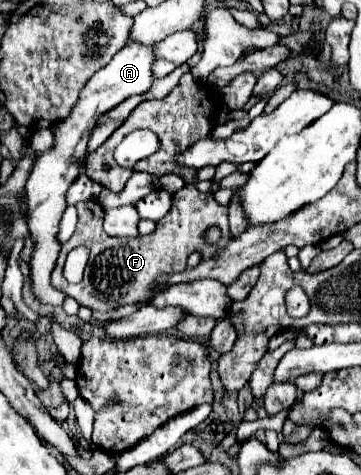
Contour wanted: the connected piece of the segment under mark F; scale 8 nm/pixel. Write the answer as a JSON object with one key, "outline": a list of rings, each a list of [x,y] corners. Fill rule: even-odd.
{"outline":[[[185,186],[172,196],[173,204],[167,216],[157,220],[155,232],[149,236],[141,236],[141,240],[127,240],[127,238],[113,238],[103,232],[103,208],[99,206],[97,200],[87,200],[79,202],[79,222],[77,230],[73,236],[63,244],[57,266],[51,276],[51,284],[65,292],[67,296],[75,298],[81,306],[87,306],[97,312],[109,312],[115,310],[117,306],[133,304],[151,288],[151,280],[155,276],[163,276],[167,272],[181,272],[187,264],[187,258],[191,252],[201,250],[203,256],[213,256],[223,244],[231,239],[229,222],[227,222],[227,206],[221,206],[215,202],[211,194],[201,194],[195,186]],[[217,226],[221,230],[221,240],[217,244],[205,242],[205,232],[207,228]],[[75,246],[87,246],[91,250],[89,264],[85,270],[85,276],[79,284],[69,284],[65,278],[61,278],[63,262],[65,256],[75,248]]]}

